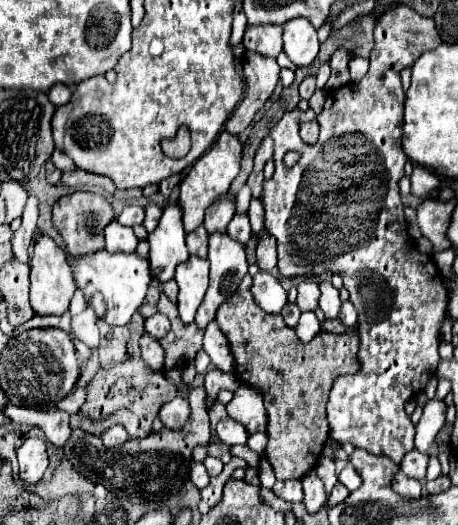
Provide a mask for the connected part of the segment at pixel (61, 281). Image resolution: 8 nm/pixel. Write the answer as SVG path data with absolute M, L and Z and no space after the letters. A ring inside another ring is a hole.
M46 231L36 235L34 255L30 259L30 303L38 315L64 315L68 311L70 299L76 291L76 283L72 277L72 267L68 263L68 253L60 247Z

